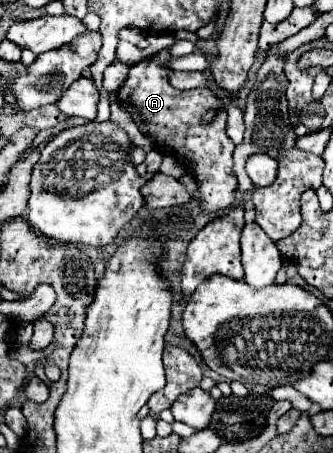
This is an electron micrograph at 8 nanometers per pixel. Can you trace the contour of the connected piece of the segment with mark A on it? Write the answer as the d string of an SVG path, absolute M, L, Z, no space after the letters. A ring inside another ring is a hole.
M162 51L150 59L144 59L130 67L130 75L124 87L118 91L118 101L132 115L136 125L144 135L148 135L156 145L174 153L194 171L202 209L222 211L232 207L236 197L236 177L232 171L234 143L226 135L226 111L220 109L220 99L210 89L190 89L178 91L168 83L168 69L162 67L168 61L168 51ZM216 109L218 115L212 123L204 125L202 115Z

